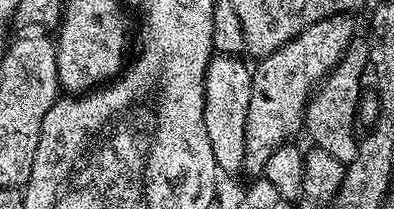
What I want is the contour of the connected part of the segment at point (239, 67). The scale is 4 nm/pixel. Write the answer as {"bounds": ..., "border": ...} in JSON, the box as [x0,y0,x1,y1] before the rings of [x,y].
{"bounds":[205,55,252,174],"border":[[[215,55],[207,70],[205,82],[205,135],[209,135],[209,147],[213,147],[213,159],[224,174],[244,168],[245,119],[249,115],[249,91],[252,70],[235,55]]]}

